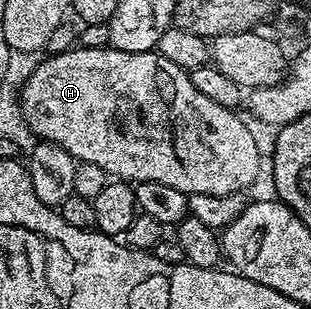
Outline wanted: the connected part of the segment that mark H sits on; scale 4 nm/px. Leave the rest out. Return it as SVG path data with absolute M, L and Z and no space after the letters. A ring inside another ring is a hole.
M78 45L59 55L47 54L20 88L20 104L22 120L35 140L62 147L78 163L100 165L100 169L104 169L107 176L118 181L129 181L134 185L144 181L156 181L160 185L172 185L172 189L180 189L188 196L237 195L245 192L245 187L253 185L254 178L258 175L258 166L262 163L261 157L258 156L258 143L238 113L224 105L216 105L216 101L204 97L204 93L200 93L200 89L192 85L187 71L180 69L180 65L172 65L172 61L168 61L168 57L159 55L157 50L128 53L111 46L88 48Z

